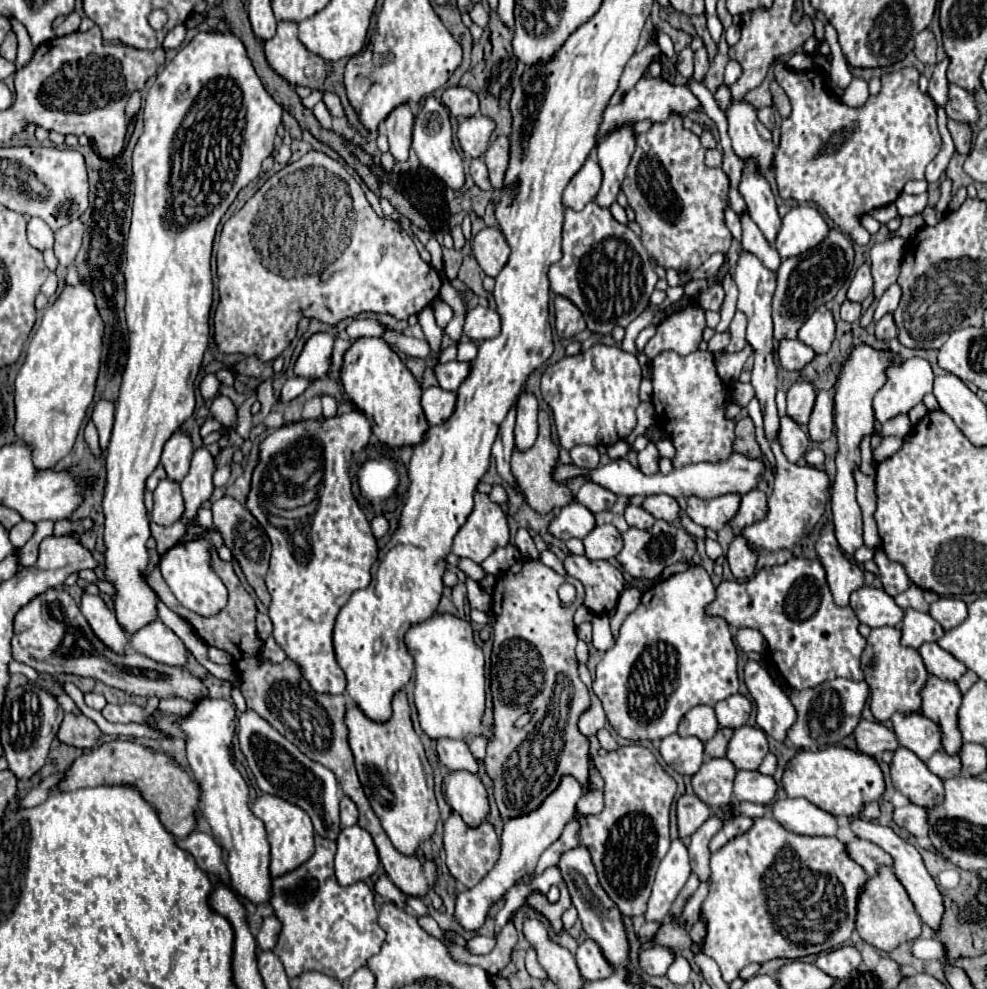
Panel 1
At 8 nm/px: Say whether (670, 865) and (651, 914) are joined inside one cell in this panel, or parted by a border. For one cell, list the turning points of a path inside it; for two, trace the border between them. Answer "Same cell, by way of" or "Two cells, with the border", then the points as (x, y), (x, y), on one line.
Same cell, by way of (651, 910)

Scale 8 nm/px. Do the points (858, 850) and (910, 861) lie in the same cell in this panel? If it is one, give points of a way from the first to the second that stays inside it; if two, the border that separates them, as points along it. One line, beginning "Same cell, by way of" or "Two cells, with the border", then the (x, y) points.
Two cells, with the border (857, 837), (862, 838), (864, 841), (872, 842), (875, 846), (885, 850), (887, 854), (890, 854), (892, 867)

